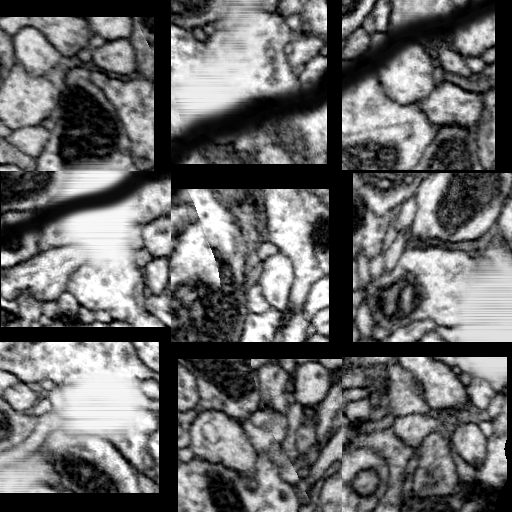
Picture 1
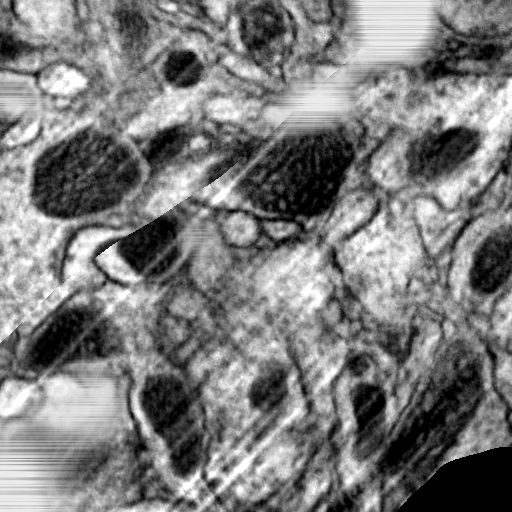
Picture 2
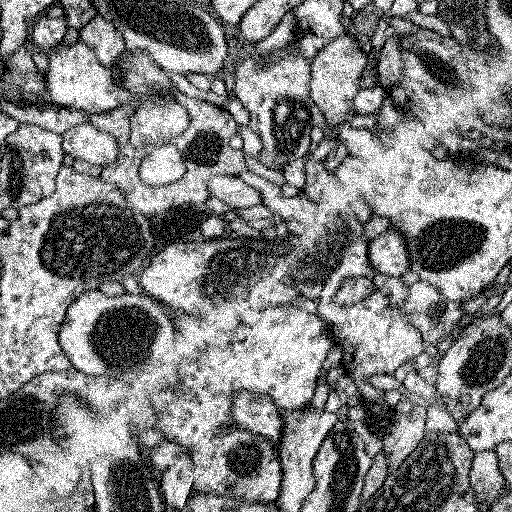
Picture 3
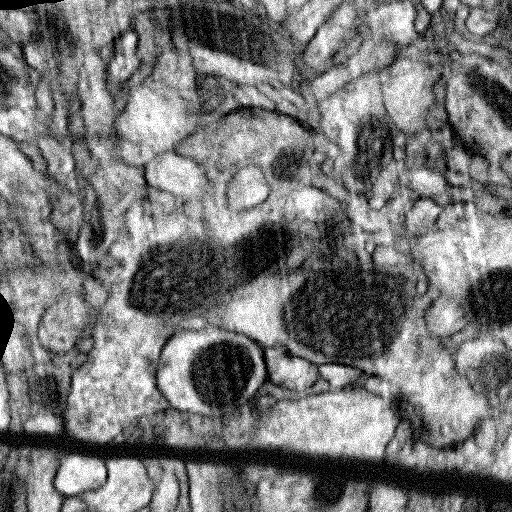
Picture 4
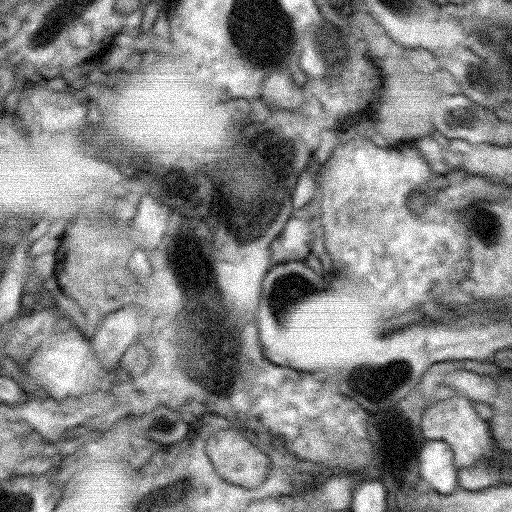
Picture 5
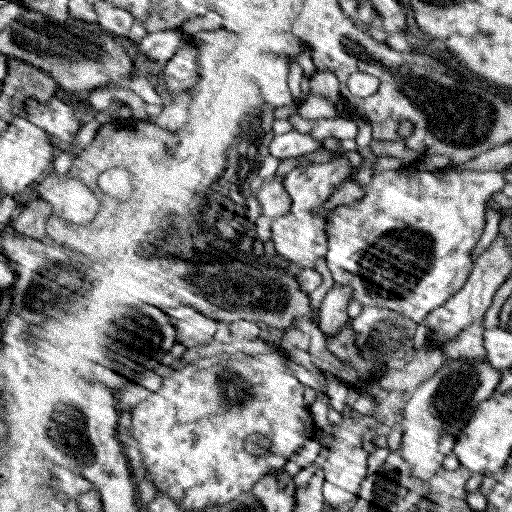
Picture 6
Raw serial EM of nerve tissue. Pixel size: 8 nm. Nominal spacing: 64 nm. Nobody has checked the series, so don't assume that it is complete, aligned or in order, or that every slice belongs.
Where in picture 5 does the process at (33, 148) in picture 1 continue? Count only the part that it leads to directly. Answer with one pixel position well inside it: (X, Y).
(481, 388)

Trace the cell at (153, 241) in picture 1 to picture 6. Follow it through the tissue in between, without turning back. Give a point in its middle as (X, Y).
(192, 329)

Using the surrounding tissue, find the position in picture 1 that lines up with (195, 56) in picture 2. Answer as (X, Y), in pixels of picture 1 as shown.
(360, 230)

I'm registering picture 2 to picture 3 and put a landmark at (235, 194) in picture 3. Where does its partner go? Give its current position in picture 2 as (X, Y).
(216, 110)

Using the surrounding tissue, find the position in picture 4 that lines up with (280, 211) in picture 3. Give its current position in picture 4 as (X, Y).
(368, 226)

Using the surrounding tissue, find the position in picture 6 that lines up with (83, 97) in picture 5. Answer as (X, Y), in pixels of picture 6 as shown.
(301, 98)

